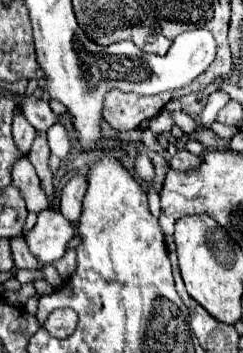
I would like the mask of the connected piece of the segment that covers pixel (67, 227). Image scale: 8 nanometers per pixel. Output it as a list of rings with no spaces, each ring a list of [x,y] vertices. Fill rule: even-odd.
[[[45,208],[25,238],[33,256],[43,264],[51,264],[65,254],[67,244],[75,234],[75,226],[61,212]]]

